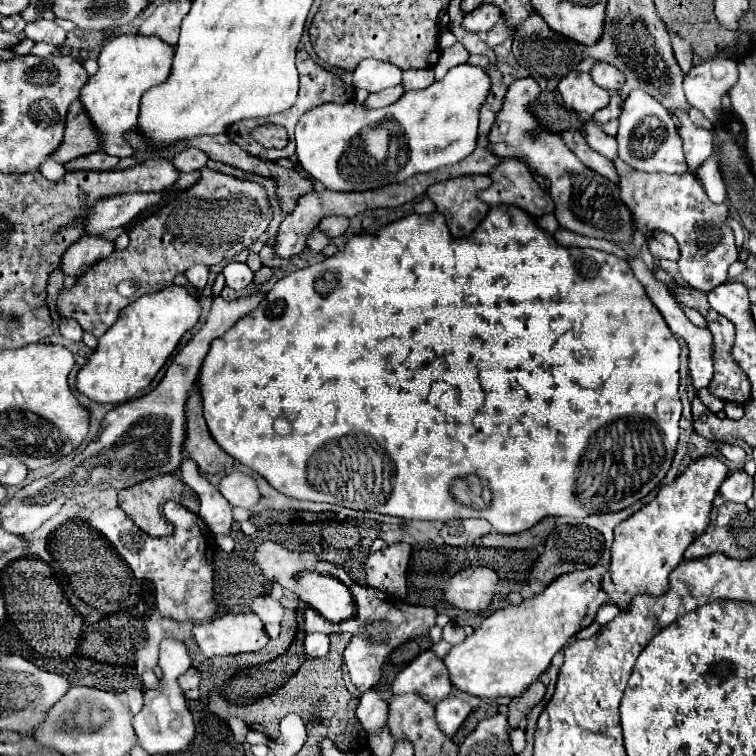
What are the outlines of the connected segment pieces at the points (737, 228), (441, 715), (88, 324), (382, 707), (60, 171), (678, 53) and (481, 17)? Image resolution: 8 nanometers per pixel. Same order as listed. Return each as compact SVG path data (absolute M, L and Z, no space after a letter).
M732 217L726 219L726 224L729 225L735 236L735 242L738 250L741 250L745 239L744 239L744 228L738 220L734 220Z
M449 694L443 702L437 704L437 724L449 738L453 738L471 710L473 706L465 700L465 694Z
M203 168L201 180L195 186L135 224L125 250L111 252L105 260L99 260L97 266L85 272L85 276L79 276L73 288L61 290L57 314L77 320L85 332L99 338L117 320L117 314L131 304L131 298L123 298L117 292L121 280L135 280L137 296L159 292L171 286L173 278L185 274L193 264L211 268L237 256L267 230L271 218L273 210L269 206L269 196L261 184Z
M375 690L365 692L357 706L357 718L363 722L367 734L379 732L387 722L387 702Z
M49 158L49 162L43 164L39 170L41 170L41 174L43 174L45 178L49 178L49 180L59 180L59 178L67 172L67 170L65 170L65 164L61 164L61 162L53 160L53 158Z
M671 36L671 40L673 40L675 58L677 58L681 70L683 72L689 72L689 68L693 66L693 48L691 48L691 44L687 40L679 38L679 36Z
M483 4L477 10L463 16L461 28L465 28L467 32L487 32L497 24L499 18L501 18L501 10L497 6Z

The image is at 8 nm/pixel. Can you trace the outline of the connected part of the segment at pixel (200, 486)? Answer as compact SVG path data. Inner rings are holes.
M191 458L181 460L179 468L181 480L193 488L201 500L199 516L205 520L205 524L211 528L213 534L229 534L233 526L233 514L229 502L217 492L217 488L203 476L197 468L197 464Z

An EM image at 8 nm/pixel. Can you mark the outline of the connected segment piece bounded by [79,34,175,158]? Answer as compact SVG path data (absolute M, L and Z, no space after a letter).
M141 34L115 36L101 48L99 72L89 78L87 86L83 86L79 100L83 102L91 122L101 134L103 150L111 156L127 158L133 154L133 148L123 140L123 134L137 124L143 92L151 86L163 84L169 78L173 56L175 48L171 44L161 42L157 36Z

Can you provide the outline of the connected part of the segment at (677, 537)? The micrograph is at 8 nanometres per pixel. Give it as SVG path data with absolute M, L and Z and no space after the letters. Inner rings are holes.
M697 458L671 484L663 486L649 504L615 528L609 578L603 578L603 588L615 604L625 608L635 594L659 596L669 588L669 574L683 560L683 552L705 532L713 498L727 474L729 468L719 458Z

